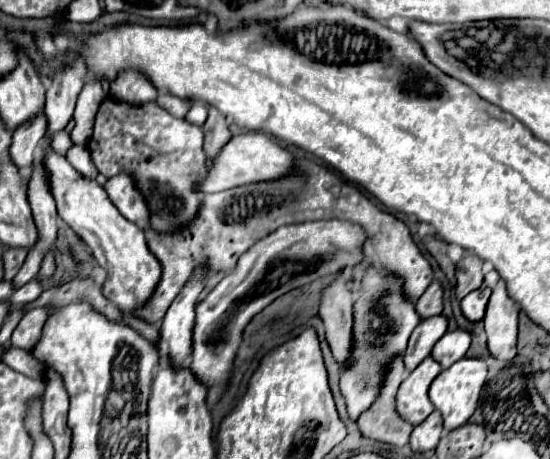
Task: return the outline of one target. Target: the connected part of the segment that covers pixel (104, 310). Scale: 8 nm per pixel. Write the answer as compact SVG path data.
M96 265L90 276L91 278L85 278L85 280L73 280L69 284L63 284L61 288L45 290L37 298L39 308L47 306L47 304L57 306L57 304L71 304L71 302L89 302L93 310L107 316L109 320L123 322L121 312L117 312L117 308L113 308L113 304L109 304L109 300L105 300L105 296L101 296L101 292L99 292L99 282L105 283L104 270Z

